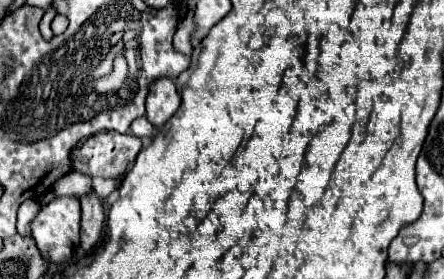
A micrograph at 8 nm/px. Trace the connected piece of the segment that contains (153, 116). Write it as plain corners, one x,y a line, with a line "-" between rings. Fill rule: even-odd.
159,77
149,87
147,95
147,119
161,129
165,121
179,109
181,97
175,87
175,79
171,77

